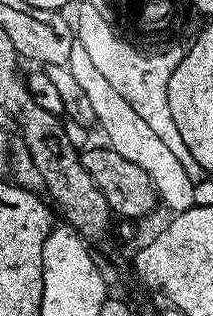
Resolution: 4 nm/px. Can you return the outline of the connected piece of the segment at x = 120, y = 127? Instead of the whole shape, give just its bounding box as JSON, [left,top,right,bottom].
[68,45,195,212]

